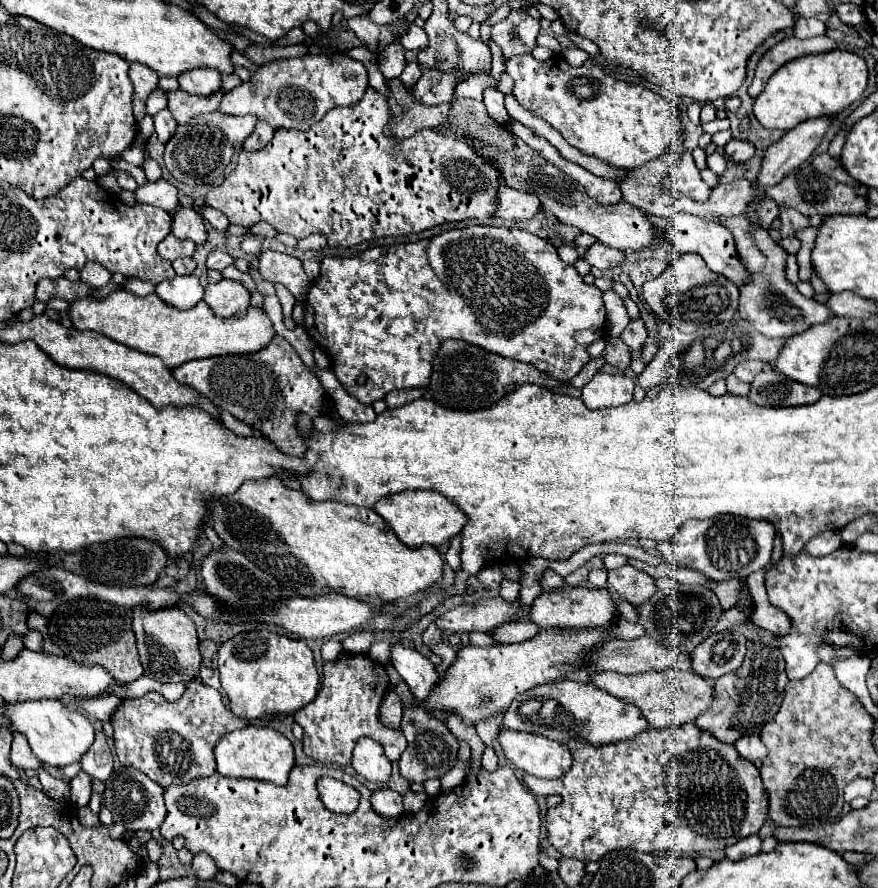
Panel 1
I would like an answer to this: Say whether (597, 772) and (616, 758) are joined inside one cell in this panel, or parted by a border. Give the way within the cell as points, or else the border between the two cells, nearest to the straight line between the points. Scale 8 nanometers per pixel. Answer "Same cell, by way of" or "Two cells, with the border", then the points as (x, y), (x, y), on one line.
Same cell, by way of (614, 763)

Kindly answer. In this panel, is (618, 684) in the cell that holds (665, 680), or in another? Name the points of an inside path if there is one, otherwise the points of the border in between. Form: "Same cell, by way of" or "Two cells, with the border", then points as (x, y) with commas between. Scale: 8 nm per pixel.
Same cell, by way of (637, 692)

